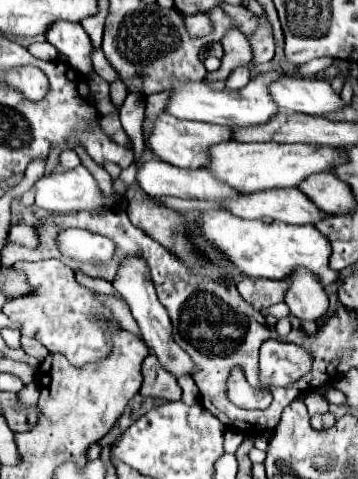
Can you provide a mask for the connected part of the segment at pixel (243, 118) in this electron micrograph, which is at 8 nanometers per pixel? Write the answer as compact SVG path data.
M329 57L314 59L300 67L293 74L285 72L263 72L251 78L251 82L243 90L211 90L205 82L189 82L189 84L173 84L171 88L171 100L167 104L167 112L181 120L199 120L199 122L211 122L211 124L225 124L225 126L257 126L269 122L273 116L279 114L277 102L273 102L269 94L269 84L277 80L279 76L296 77L298 75L309 76L324 70L334 64L334 59Z

